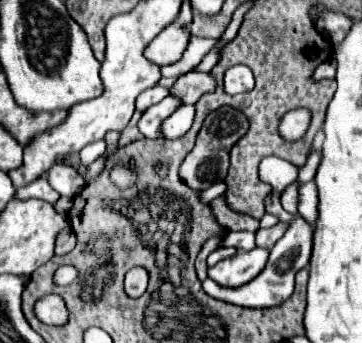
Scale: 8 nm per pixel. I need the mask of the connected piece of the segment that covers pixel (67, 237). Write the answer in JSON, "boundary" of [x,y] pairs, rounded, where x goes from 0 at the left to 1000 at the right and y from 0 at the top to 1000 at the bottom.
{"boundary":[[[171,671],[160,688],[155,688],[152,706],[152,741],[180,743],[204,723],[210,711],[210,688],[204,676],[188,676],[188,671]]]}

